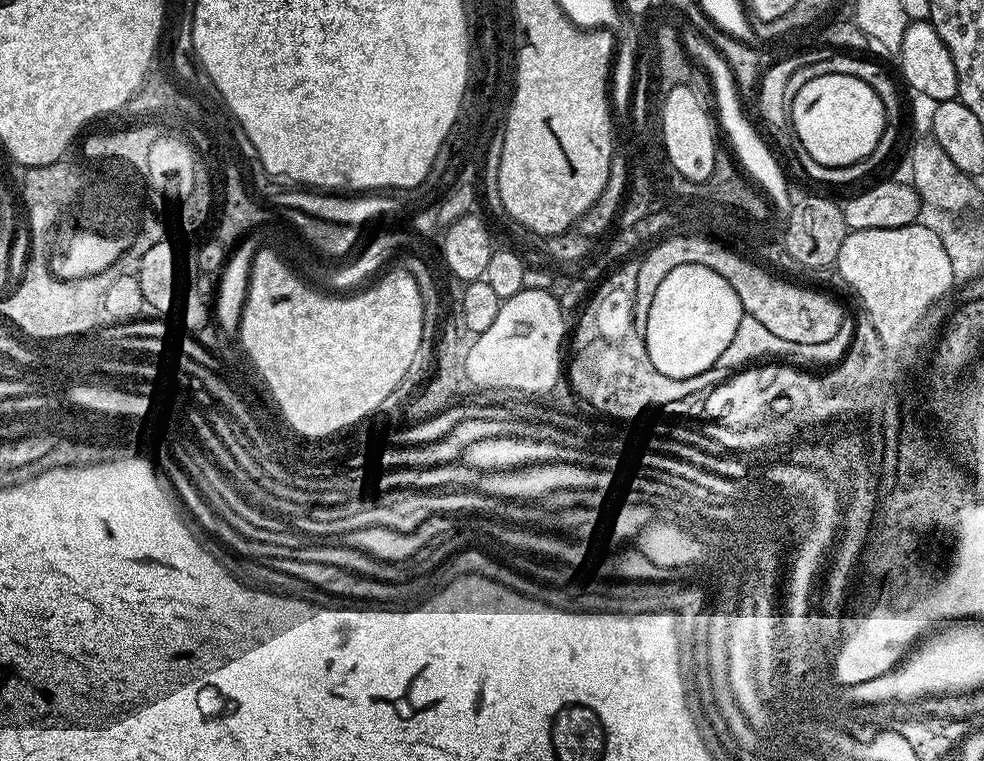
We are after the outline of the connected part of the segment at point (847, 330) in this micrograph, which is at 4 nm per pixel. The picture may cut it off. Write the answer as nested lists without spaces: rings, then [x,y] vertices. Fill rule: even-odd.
[[[843,304],[837,307],[840,312],[840,324],[837,324],[836,332],[826,340],[811,342],[793,342],[773,334],[766,326],[750,315],[744,315],[742,322],[738,324],[738,328],[734,332],[734,337],[730,340],[730,345],[726,346],[722,354],[719,355],[718,362],[708,371],[693,376],[693,378],[682,379],[684,388],[688,388],[688,397],[692,398],[699,395],[699,392],[705,393],[723,383],[726,373],[745,367],[750,363],[764,360],[773,356],[772,354],[782,354],[784,356],[792,356],[804,362],[812,362],[814,364],[828,364],[826,366],[834,366],[844,358],[846,353],[851,349],[852,334],[854,332],[854,322],[852,320],[851,311]]]

